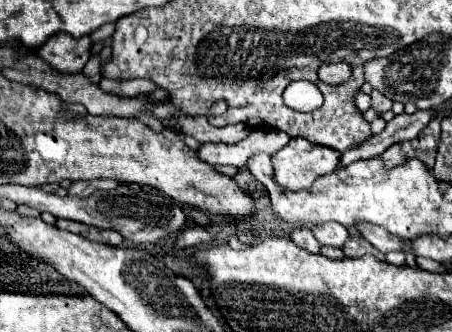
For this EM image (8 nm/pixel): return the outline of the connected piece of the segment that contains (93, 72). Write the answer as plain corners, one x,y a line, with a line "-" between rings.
92,56
92,58
86,62
86,66
84,66
82,74
84,74
90,82
98,84
98,82
100,82
100,78
102,78
102,74
100,74
100,58
98,58
98,56

